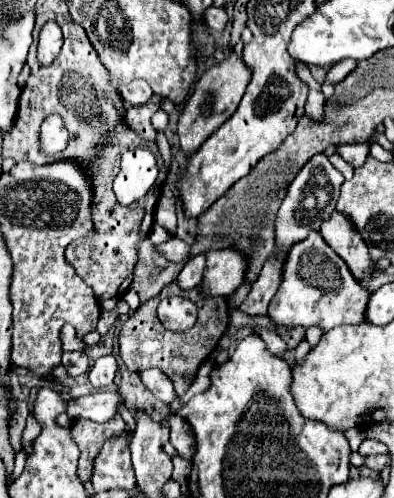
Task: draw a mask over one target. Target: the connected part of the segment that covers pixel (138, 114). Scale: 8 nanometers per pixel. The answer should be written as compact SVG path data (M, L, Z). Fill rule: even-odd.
M152 95L152 99L144 105L144 107L130 107L126 113L126 125L142 135L146 141L156 141L156 129L150 123L150 117L160 109L162 97L160 95Z

